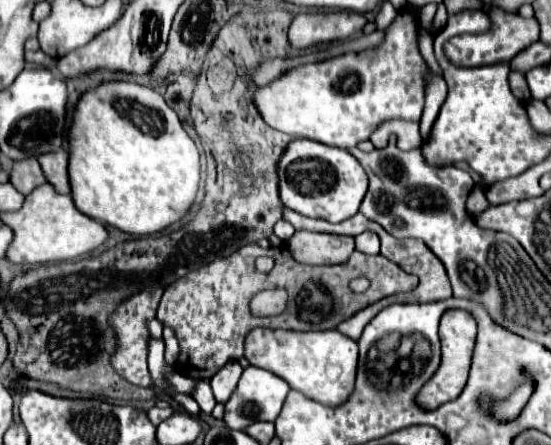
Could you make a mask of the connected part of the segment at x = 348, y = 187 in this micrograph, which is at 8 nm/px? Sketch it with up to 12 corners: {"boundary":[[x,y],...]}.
{"boundary":[[293,140],[279,162],[289,210],[353,218],[369,178],[351,152]]}

